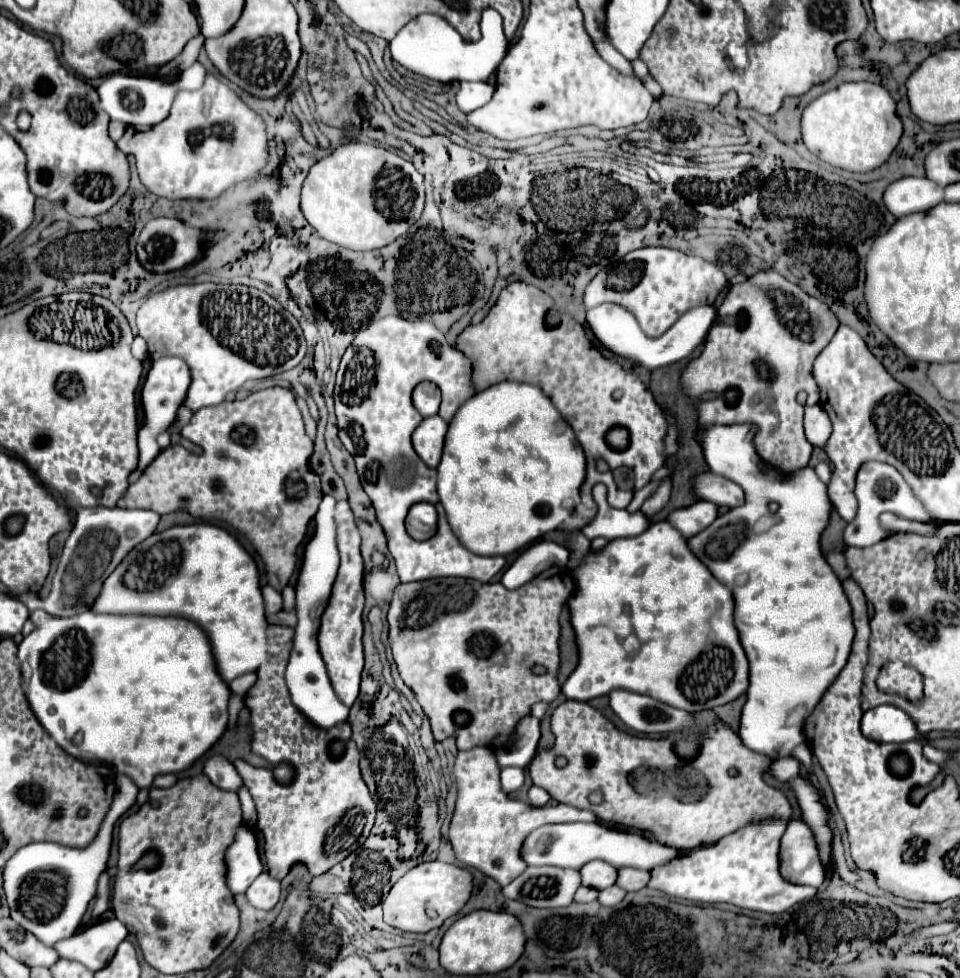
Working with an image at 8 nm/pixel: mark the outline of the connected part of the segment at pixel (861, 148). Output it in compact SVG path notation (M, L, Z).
M867 81L841 83L811 101L801 115L805 147L821 161L845 171L865 173L883 165L899 143L901 133L903 125L895 115L895 101L881 85Z

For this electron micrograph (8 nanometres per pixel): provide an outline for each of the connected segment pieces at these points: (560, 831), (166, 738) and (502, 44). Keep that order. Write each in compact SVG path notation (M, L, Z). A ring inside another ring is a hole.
M555 823L543 825L525 837L521 847L521 859L527 865L557 865L557 867L571 867L581 869L585 863L593 859L601 859L611 863L613 867L637 867L637 869L653 869L677 857L677 849L651 843L643 839L639 833L633 831L615 831L603 823Z
M37 609L31 613L31 621L35 629L23 637L19 643L19 661L23 661L23 691L29 701L31 711L35 713L37 721L43 725L43 729L53 737L53 741L69 755L73 755L79 761L85 763L109 763L117 767L119 773L127 775L137 783L139 787L151 787L153 779L157 775L165 773L179 773L187 769L193 761L197 761L225 731L227 725L227 699L229 699L229 687L221 681L215 661L211 655L211 645L199 625L195 625L189 619L181 617L147 617L147 615L99 615L93 611L85 611L81 615L73 617L55 617L49 615L43 609ZM25 665L29 665L31 673L29 679L25 675Z
M486 9L482 13L480 29L482 37L475 43L463 41L463 37L439 15L419 15L409 21L395 39L389 41L391 57L405 69L423 75L433 81L451 83L451 81L489 81L497 71L499 63L505 59L509 49L509 39L505 37L502 17L495 9Z

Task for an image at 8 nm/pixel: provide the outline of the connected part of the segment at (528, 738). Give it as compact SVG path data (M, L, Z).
M525 715L521 723L517 723L515 731L509 737L509 749L505 755L495 755L499 767L527 767L529 761L533 759L537 745L539 745L539 719L533 715Z

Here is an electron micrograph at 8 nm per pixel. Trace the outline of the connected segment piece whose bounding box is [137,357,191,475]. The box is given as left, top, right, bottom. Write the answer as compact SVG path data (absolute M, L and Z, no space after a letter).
M161 357L157 361L153 361L145 385L141 389L141 401L143 401L143 411L145 411L145 425L139 429L139 465L137 465L137 475L157 457L157 453L161 451L157 445L157 435L167 431L167 427L175 421L175 411L179 409L179 405L183 403L187 389L191 383L191 375L189 375L189 367L183 359L179 357Z

